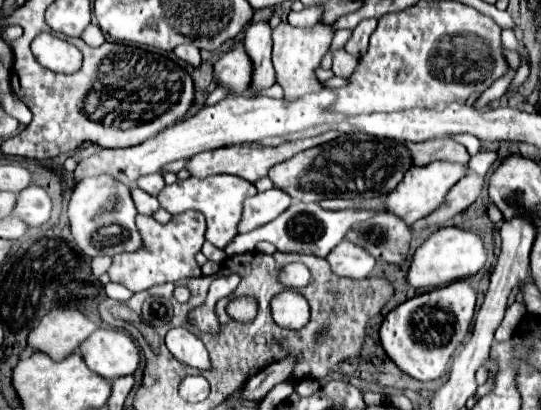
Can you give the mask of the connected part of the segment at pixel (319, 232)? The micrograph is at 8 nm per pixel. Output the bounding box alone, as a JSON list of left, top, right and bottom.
[224,203,374,257]

